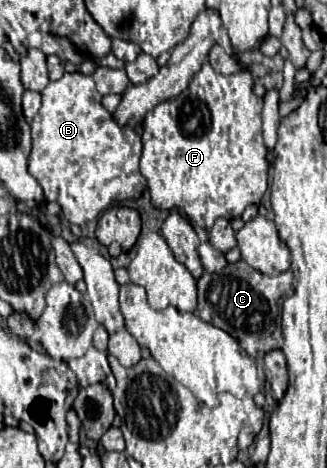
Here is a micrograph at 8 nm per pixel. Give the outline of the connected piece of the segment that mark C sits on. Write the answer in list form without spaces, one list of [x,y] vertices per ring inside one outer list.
[[[244,260],[228,264],[220,272],[204,272],[198,280],[198,314],[202,320],[230,332],[242,348],[256,360],[274,348],[282,348],[280,302],[294,292],[294,276],[290,270],[280,276],[266,276],[252,270]]]

